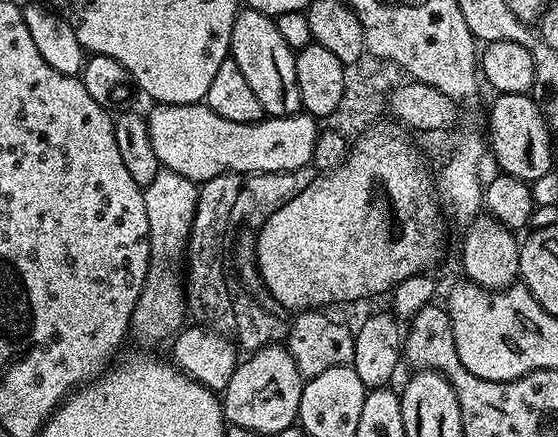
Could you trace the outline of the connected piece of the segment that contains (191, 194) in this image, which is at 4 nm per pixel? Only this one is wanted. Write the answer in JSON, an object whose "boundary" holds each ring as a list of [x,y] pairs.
{"boundary":[[[163,168],[143,188],[145,198],[145,215],[149,218],[149,246],[151,247],[151,266],[147,270],[147,277],[143,283],[141,294],[137,298],[137,306],[133,306],[131,315],[131,327],[129,329],[130,339],[140,344],[140,349],[155,350],[162,340],[170,341],[184,327],[188,319],[189,309],[185,295],[185,276],[181,268],[181,261],[187,251],[187,239],[191,233],[191,223],[197,210],[197,198],[199,197],[199,184],[194,180],[185,178],[181,174],[169,168]]]}

